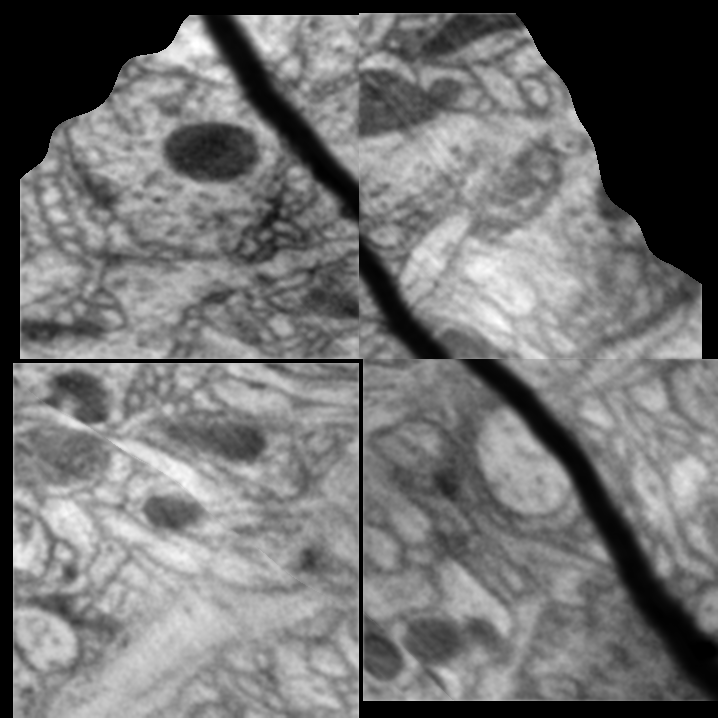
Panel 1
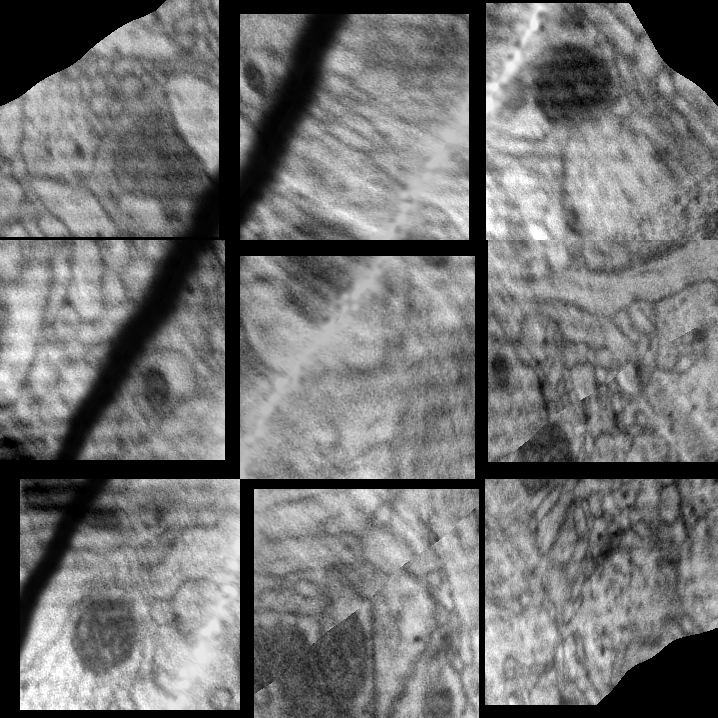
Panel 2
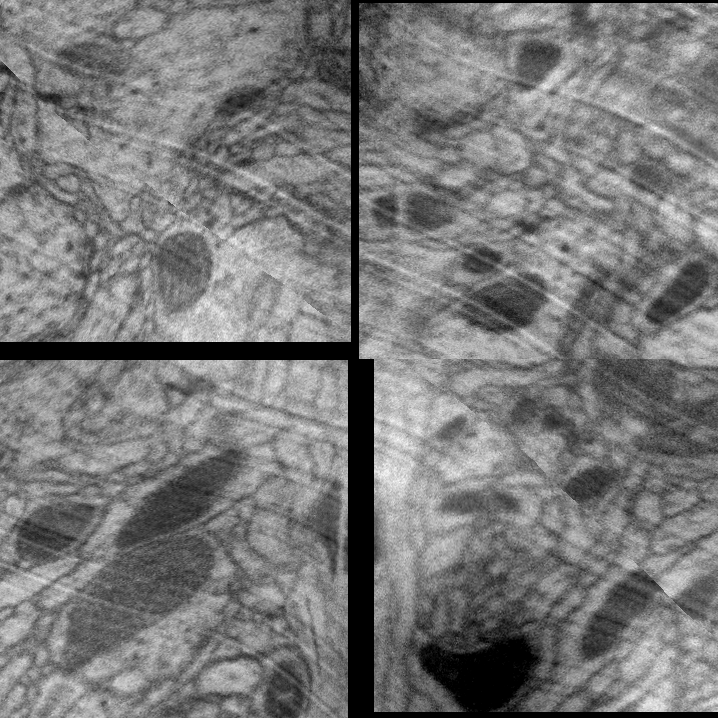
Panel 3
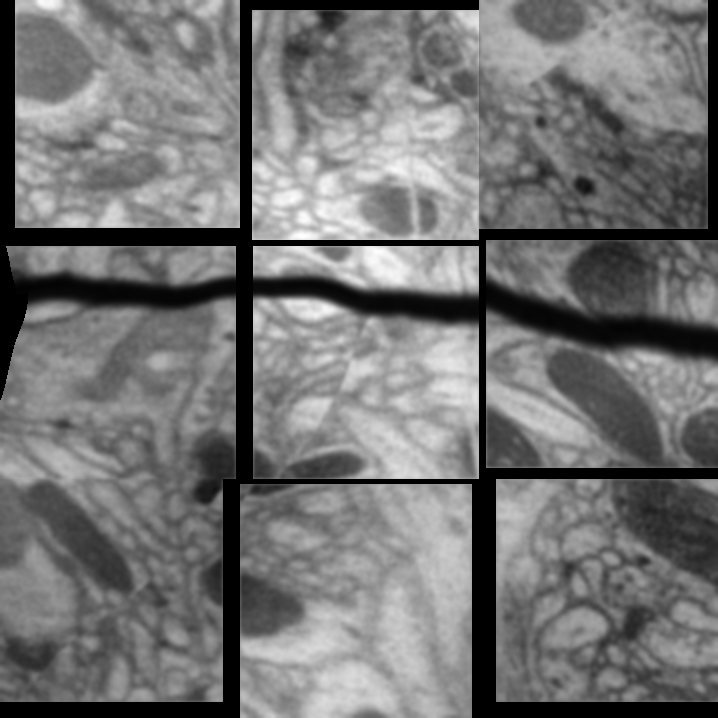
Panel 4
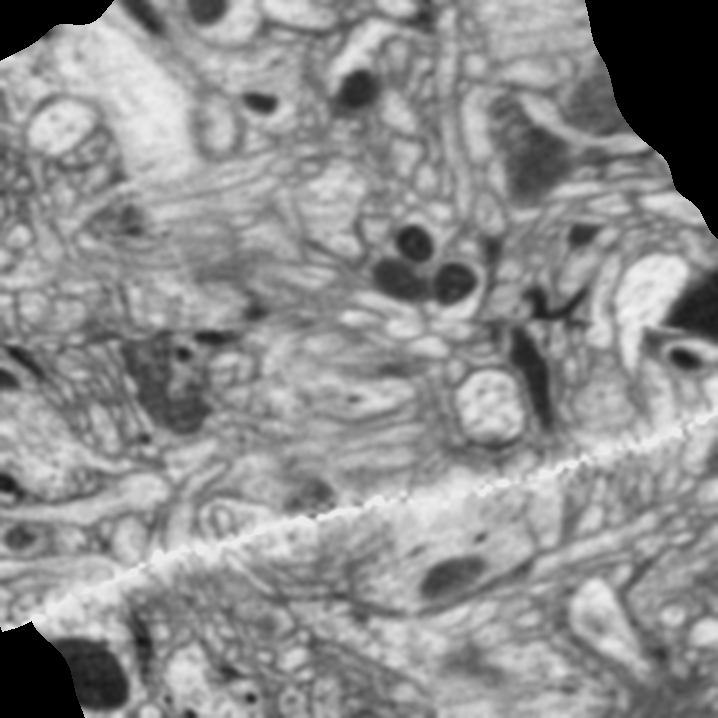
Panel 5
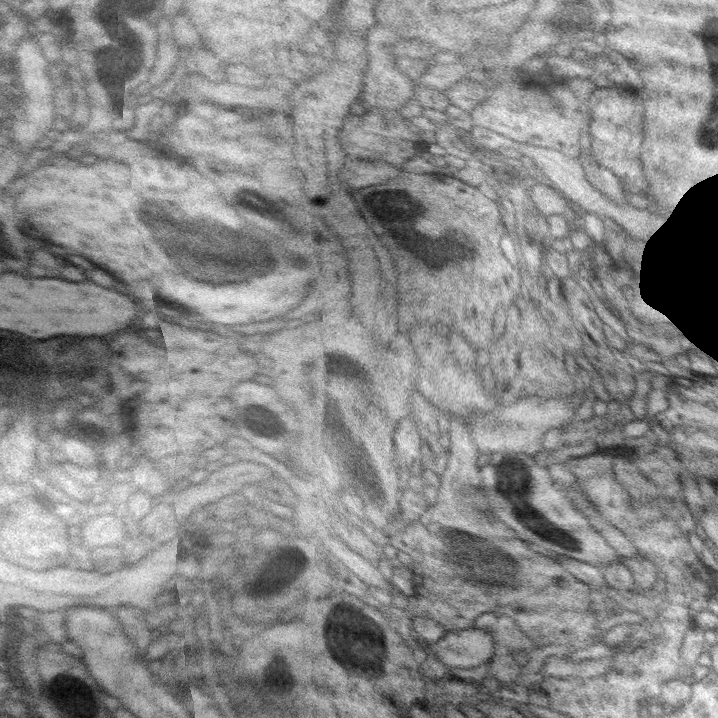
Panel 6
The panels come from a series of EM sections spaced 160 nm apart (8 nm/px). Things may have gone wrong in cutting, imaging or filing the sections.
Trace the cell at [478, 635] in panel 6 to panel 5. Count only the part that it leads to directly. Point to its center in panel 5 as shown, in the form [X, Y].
[53, 130]

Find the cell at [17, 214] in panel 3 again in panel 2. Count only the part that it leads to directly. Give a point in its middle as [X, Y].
[618, 601]

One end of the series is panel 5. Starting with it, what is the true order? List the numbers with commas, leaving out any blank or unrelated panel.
5, 1, 4, 3, 2, 6

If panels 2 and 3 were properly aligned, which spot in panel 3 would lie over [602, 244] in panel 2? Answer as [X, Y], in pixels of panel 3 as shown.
[381, 125]

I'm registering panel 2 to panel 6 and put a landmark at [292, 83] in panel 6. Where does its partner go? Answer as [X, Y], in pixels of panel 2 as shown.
[572, 254]

